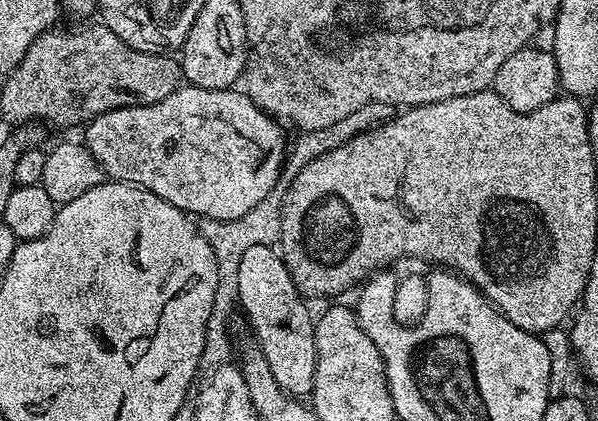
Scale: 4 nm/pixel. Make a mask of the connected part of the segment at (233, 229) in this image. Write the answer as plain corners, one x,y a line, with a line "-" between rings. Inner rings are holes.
273,194
267,196
258,206
254,206
254,210
250,210
250,214
242,214
242,218
234,218
233,220
201,219
199,221
200,233
204,235
206,242
210,242
210,246
214,250
214,262
218,266
218,286
214,290
214,306
210,310
206,338
202,342
202,358
198,358
198,370
196,371
201,379
206,379
211,372
218,370
218,366
227,364
233,359
234,348
232,352
232,336
228,333
228,319
231,318
232,311
237,311
240,298
238,294
238,266
242,262
242,254
246,254
246,250
250,250
250,246
275,245
279,241
280,201
281,197

